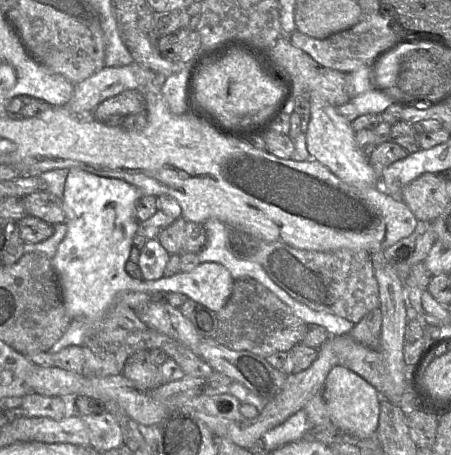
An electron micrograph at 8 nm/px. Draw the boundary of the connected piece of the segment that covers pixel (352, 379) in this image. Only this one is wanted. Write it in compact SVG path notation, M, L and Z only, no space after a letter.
M336 365L326 377L322 396L332 423L340 431L358 438L375 436L379 421L381 396L364 378L342 365Z

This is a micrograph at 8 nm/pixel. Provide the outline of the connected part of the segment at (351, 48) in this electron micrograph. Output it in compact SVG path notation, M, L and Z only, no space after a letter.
M364 13L361 20L349 29L335 33L325 39L309 37L299 31L293 32L291 43L308 54L319 65L344 74L367 66L367 63L382 49L393 43L397 33L389 25L389 21L380 13Z

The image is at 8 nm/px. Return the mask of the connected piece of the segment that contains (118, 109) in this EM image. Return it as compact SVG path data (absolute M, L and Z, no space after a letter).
M138 89L126 90L102 101L93 111L96 120L103 121L110 116L127 117L144 111L144 96Z

